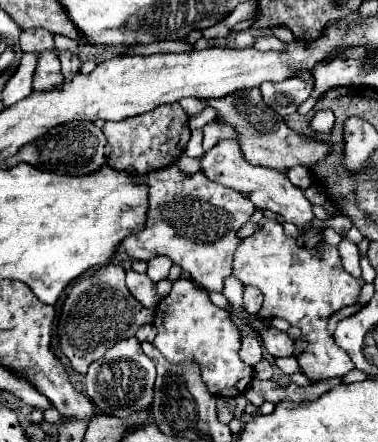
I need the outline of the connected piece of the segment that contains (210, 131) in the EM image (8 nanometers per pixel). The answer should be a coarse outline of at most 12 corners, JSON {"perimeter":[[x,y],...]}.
{"perimeter":[[219,122],[203,126],[203,150],[221,140],[237,138],[237,132]]}

